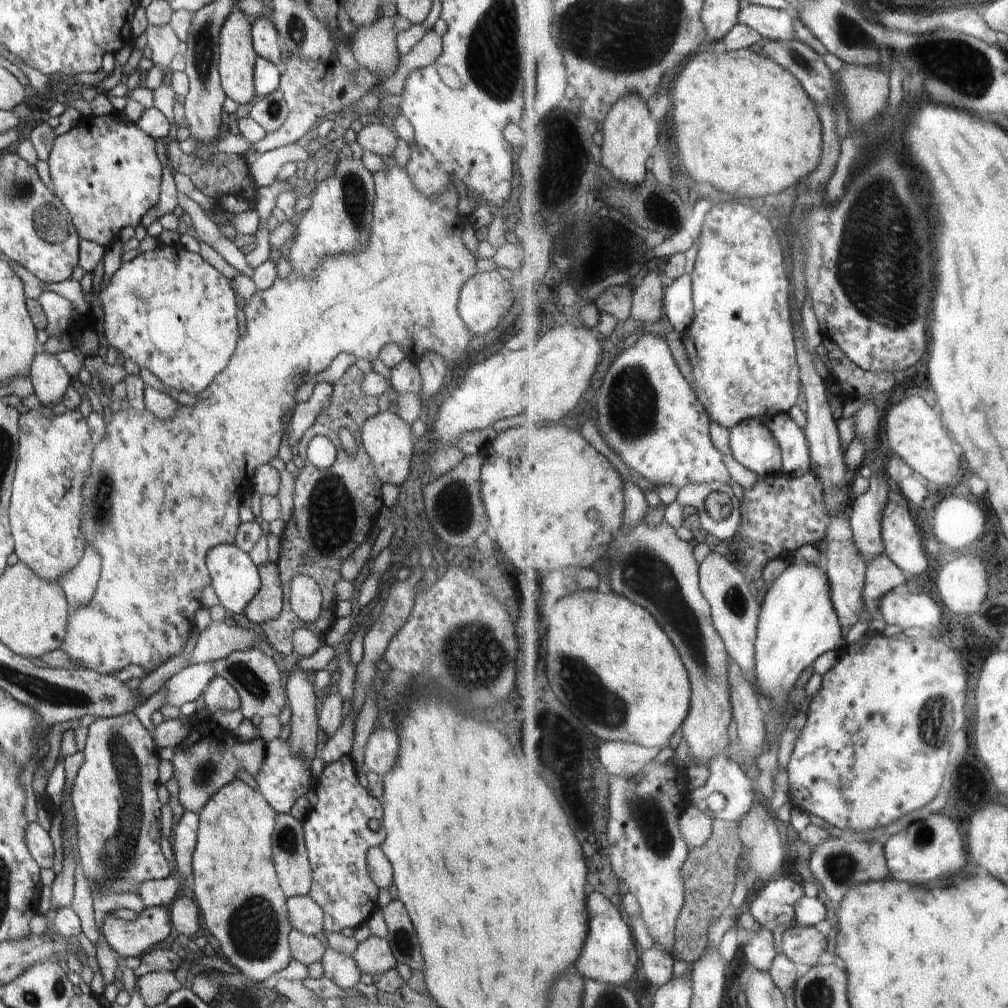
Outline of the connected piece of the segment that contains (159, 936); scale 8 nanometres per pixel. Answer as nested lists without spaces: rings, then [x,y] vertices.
[[[166,906],[145,908],[135,921],[106,914],[102,931],[106,942],[118,955],[141,957],[156,943],[165,941],[174,928]]]

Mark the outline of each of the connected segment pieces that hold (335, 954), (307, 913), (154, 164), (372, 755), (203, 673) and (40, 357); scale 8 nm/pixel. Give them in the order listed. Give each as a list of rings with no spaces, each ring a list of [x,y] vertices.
[[[329,946],[320,962],[324,968],[324,977],[345,990],[353,988],[361,978],[356,960],[346,952],[334,950]]]
[[[308,895],[288,899],[287,910],[292,928],[308,935],[323,932],[324,912]]]
[[[82,117],[76,127],[55,138],[48,160],[54,194],[71,215],[80,239],[108,249],[120,238],[121,230],[138,227],[142,218],[159,203],[162,164],[156,154],[157,140],[146,135],[136,123],[119,118],[106,126],[106,118]]]
[[[376,728],[368,738],[364,748],[364,766],[370,773],[384,776],[388,774],[398,758],[400,738],[391,729]]]
[[[212,661],[190,664],[166,680],[162,686],[165,689],[165,701],[162,706],[181,708],[186,702],[200,701],[204,689],[214,677],[216,670]]]
[[[39,347],[29,373],[34,393],[44,406],[54,406],[62,400],[66,389],[71,384],[68,375],[58,358],[50,352],[43,352]]]

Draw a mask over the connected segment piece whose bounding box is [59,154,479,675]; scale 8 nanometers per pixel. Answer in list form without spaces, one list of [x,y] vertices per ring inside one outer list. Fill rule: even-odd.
[[[392,155],[380,157],[384,167],[373,174],[375,185],[375,200],[373,205],[373,222],[369,229],[369,242],[361,251],[354,253],[339,253],[326,255],[317,263],[310,276],[300,275],[291,271],[289,276],[278,277],[271,288],[257,292],[247,300],[244,306],[246,315],[246,334],[238,338],[234,355],[230,358],[228,365],[220,372],[214,381],[203,392],[196,395],[196,402],[192,406],[178,404],[174,418],[170,420],[158,420],[152,412],[146,408],[137,412],[129,407],[126,411],[120,410],[110,416],[110,424],[106,426],[104,438],[92,451],[92,464],[90,474],[86,476],[84,488],[82,488],[82,532],[86,542],[96,548],[96,552],[102,558],[100,578],[94,592],[94,598],[84,604],[82,608],[76,608],[68,614],[66,636],[59,651],[64,652],[76,669],[90,669],[102,675],[116,675],[126,666],[144,666],[146,670],[154,670],[161,665],[166,658],[180,655],[186,646],[190,628],[194,628],[194,616],[196,610],[203,607],[200,599],[202,590],[210,584],[210,576],[206,568],[206,554],[210,548],[220,544],[234,544],[235,536],[239,527],[240,518],[238,508],[243,501],[246,492],[251,492],[250,479],[258,466],[270,462],[270,459],[278,457],[278,450],[282,436],[284,436],[284,418],[292,416],[295,412],[296,392],[303,384],[312,380],[319,372],[324,372],[338,354],[344,352],[355,356],[356,359],[375,361],[379,358],[382,348],[393,343],[397,345],[404,355],[414,362],[420,360],[424,354],[434,352],[438,354],[445,366],[453,361],[464,358],[468,351],[469,343],[473,334],[466,327],[458,313],[459,295],[464,284],[478,273],[477,260],[464,245],[462,233],[466,227],[472,227],[469,221],[470,215],[458,214],[459,196],[456,188],[439,193],[435,197],[422,195],[411,182],[407,174],[406,166],[398,166]]]

